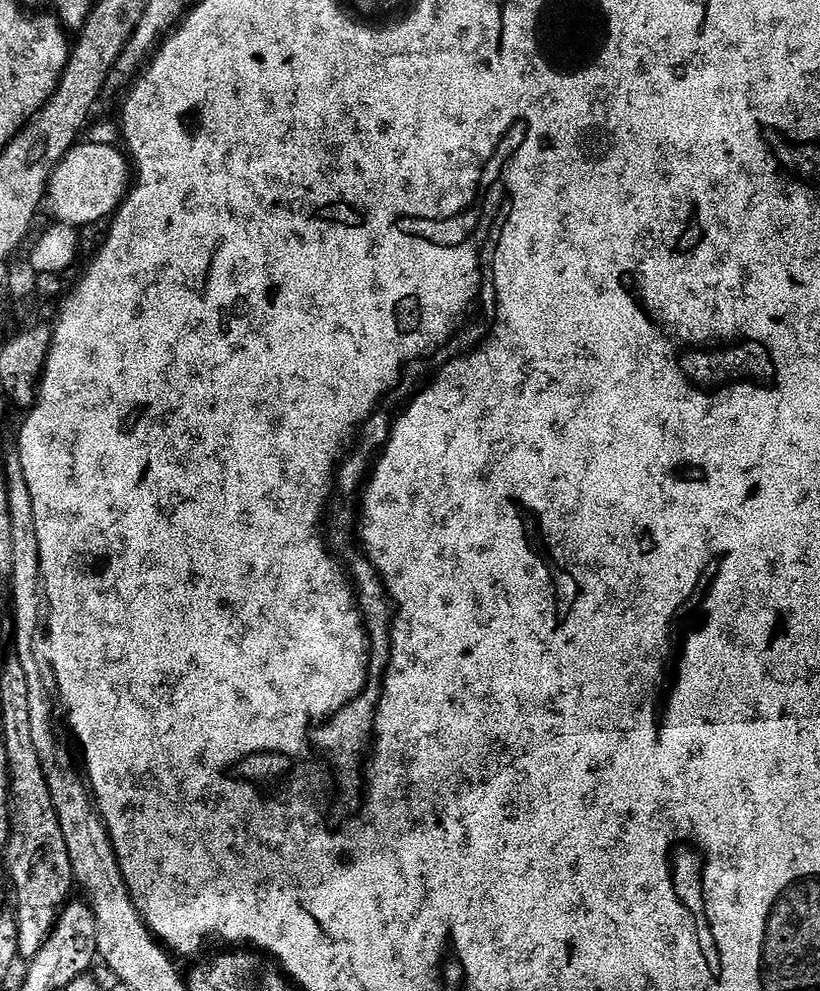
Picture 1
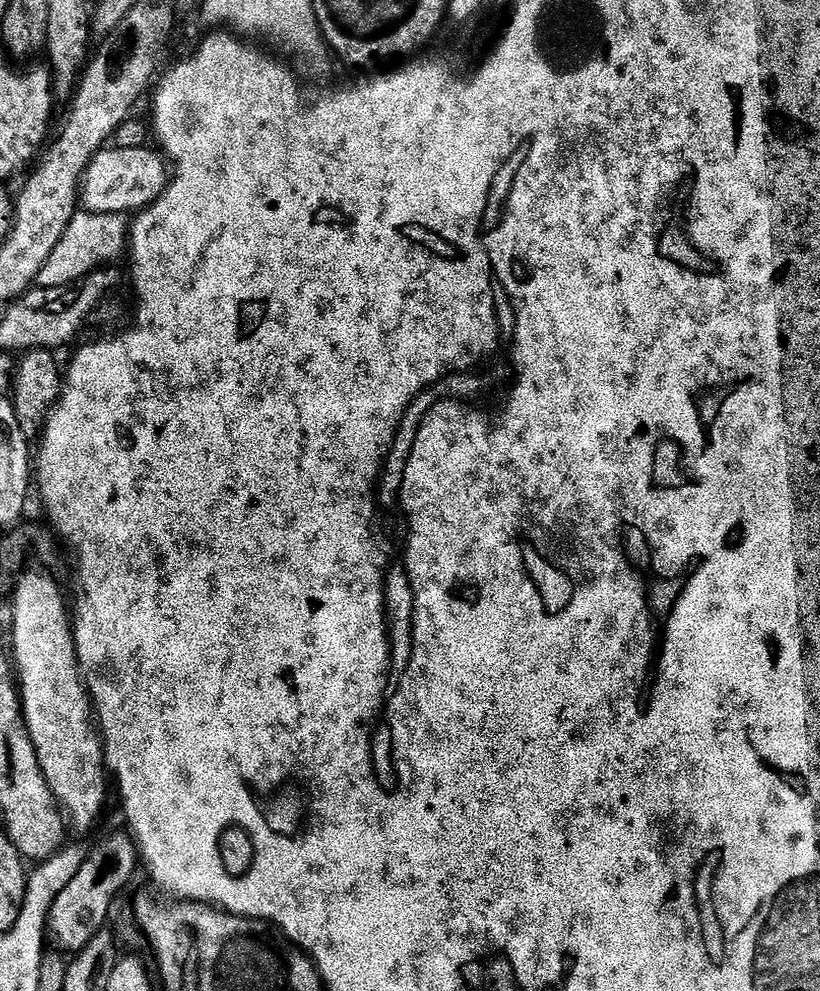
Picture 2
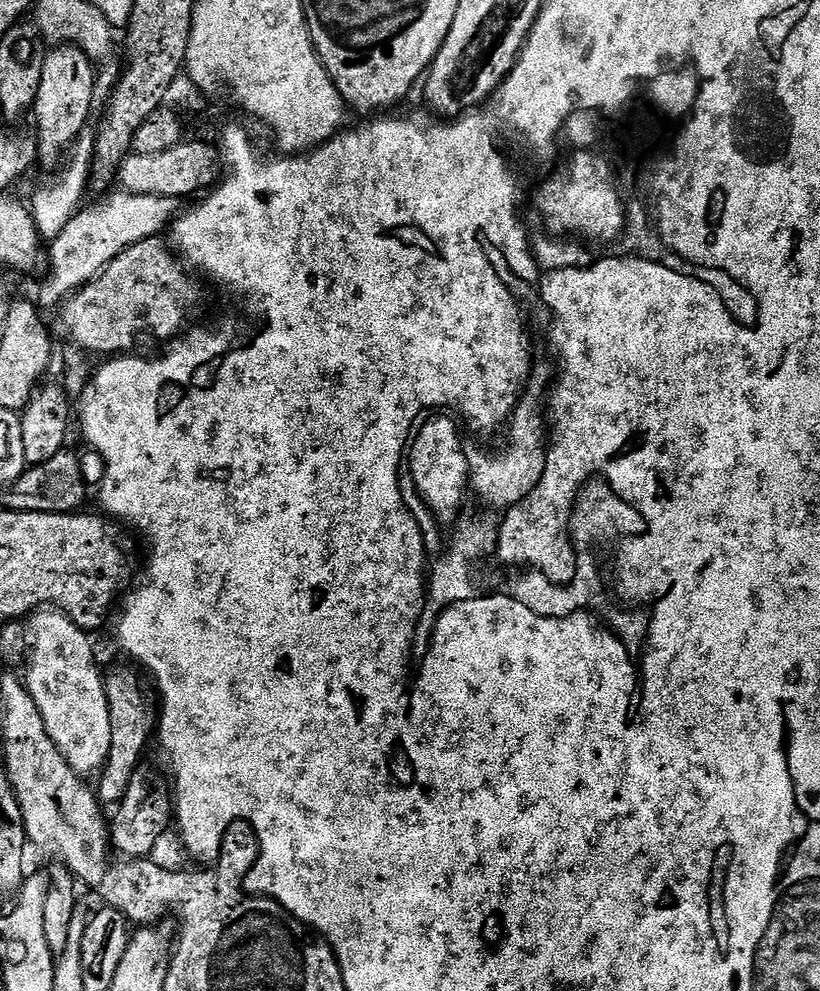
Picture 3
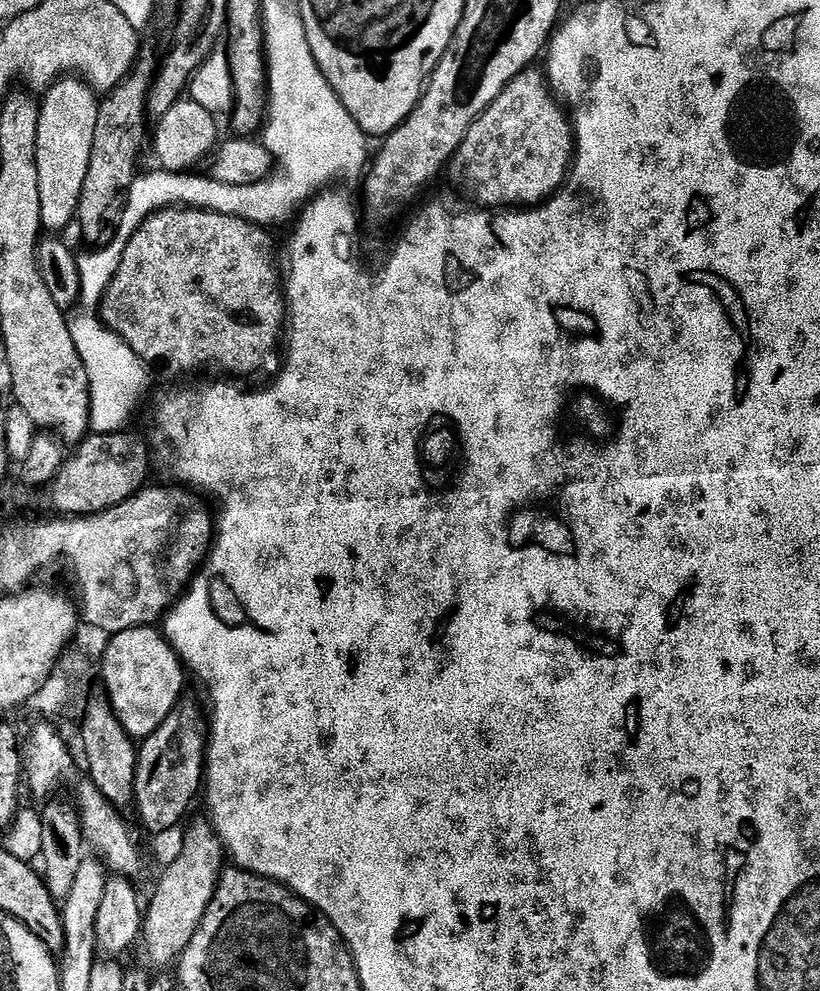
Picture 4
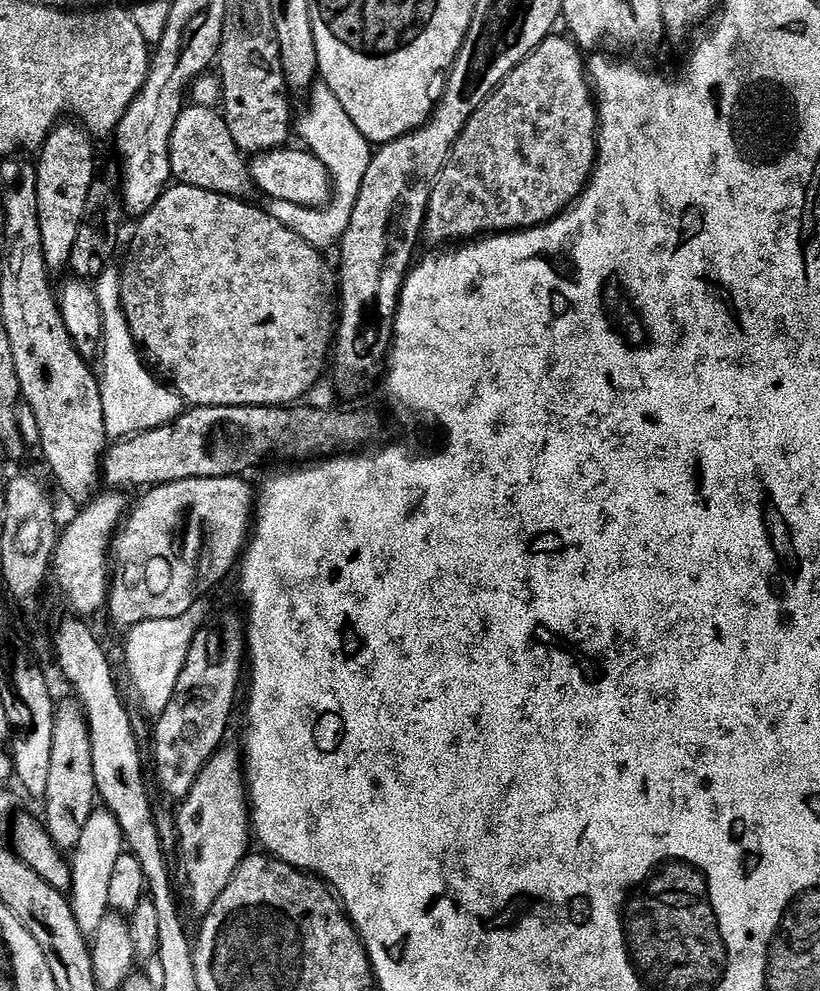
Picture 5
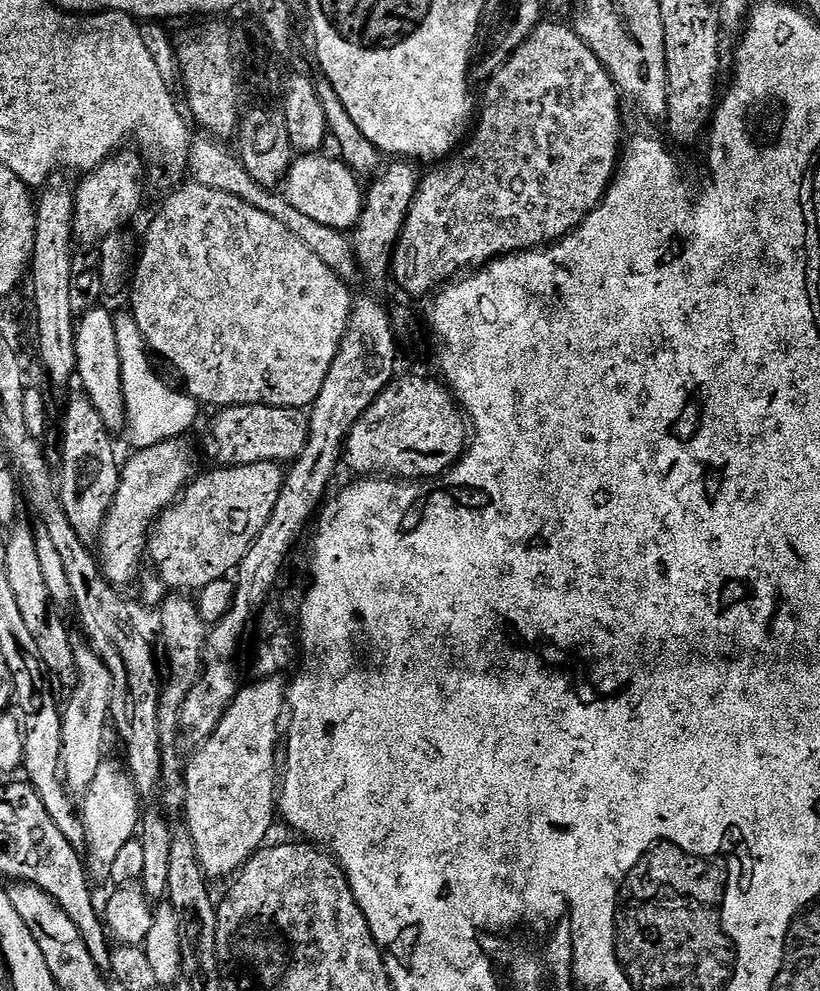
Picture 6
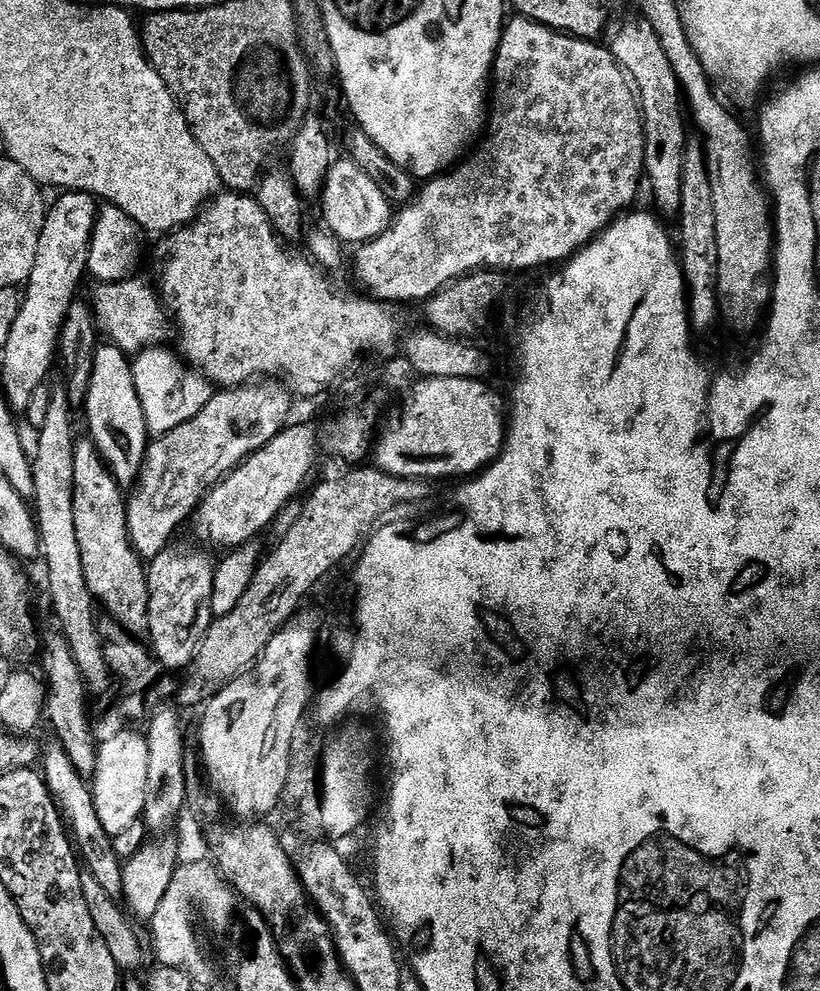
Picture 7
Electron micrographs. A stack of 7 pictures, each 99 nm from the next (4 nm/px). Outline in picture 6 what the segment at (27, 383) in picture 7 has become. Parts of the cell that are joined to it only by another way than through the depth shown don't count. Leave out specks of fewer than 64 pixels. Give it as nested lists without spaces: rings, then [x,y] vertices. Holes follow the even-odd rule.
[[[117,150],[108,159],[101,162],[92,172],[85,172],[79,177],[75,185],[76,201],[74,202],[74,222],[72,223],[72,235],[77,241],[85,240],[85,245],[92,246],[114,233],[127,229],[127,224],[140,212],[144,204],[144,188],[140,185],[140,164],[136,161],[137,153]]]

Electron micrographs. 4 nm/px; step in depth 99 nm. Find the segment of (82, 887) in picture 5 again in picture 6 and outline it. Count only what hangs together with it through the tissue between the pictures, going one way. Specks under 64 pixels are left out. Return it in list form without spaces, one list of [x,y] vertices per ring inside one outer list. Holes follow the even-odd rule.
[[[105,760],[80,804],[81,820],[88,842],[86,867],[93,881],[109,879],[114,858],[122,851],[122,846],[126,846],[126,842],[137,835],[142,824],[140,804],[142,797],[136,792],[131,776],[122,770],[121,765],[119,768],[112,760]]]

